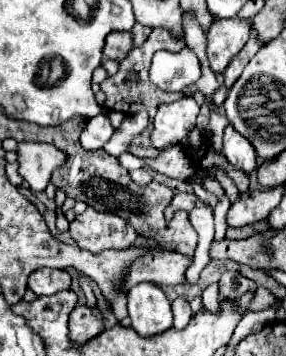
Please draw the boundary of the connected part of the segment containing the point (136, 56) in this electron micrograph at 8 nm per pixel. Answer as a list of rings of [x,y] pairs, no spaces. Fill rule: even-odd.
[[[161,27],[161,29],[153,29],[153,33],[149,35],[149,39],[147,39],[141,47],[135,47],[135,49],[131,51],[131,55],[119,63],[119,71],[117,71],[113,77],[109,77],[109,79],[105,79],[105,81],[101,83],[101,91],[107,95],[104,107],[107,107],[108,110],[117,110],[124,114],[134,114],[137,111],[146,110],[149,115],[150,123],[147,129],[138,139],[132,141],[129,149],[129,153],[137,155],[137,157],[157,157],[157,155],[159,155],[159,151],[153,149],[150,140],[150,133],[153,129],[153,118],[159,105],[171,103],[183,97],[182,91],[174,93],[165,92],[149,81],[151,57],[153,57],[153,53],[159,51],[159,49],[179,51],[183,45],[185,45],[183,41],[175,41],[175,37],[171,35],[171,31],[163,31],[163,27]]]

